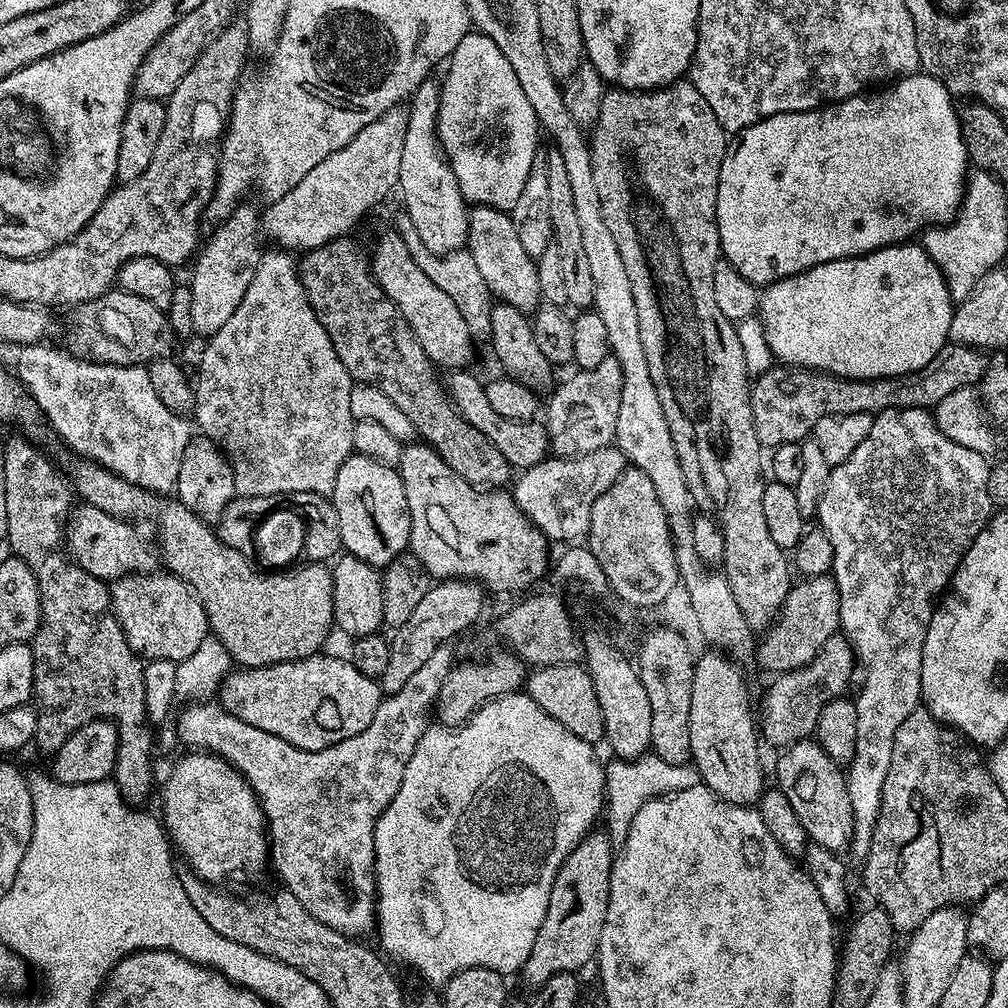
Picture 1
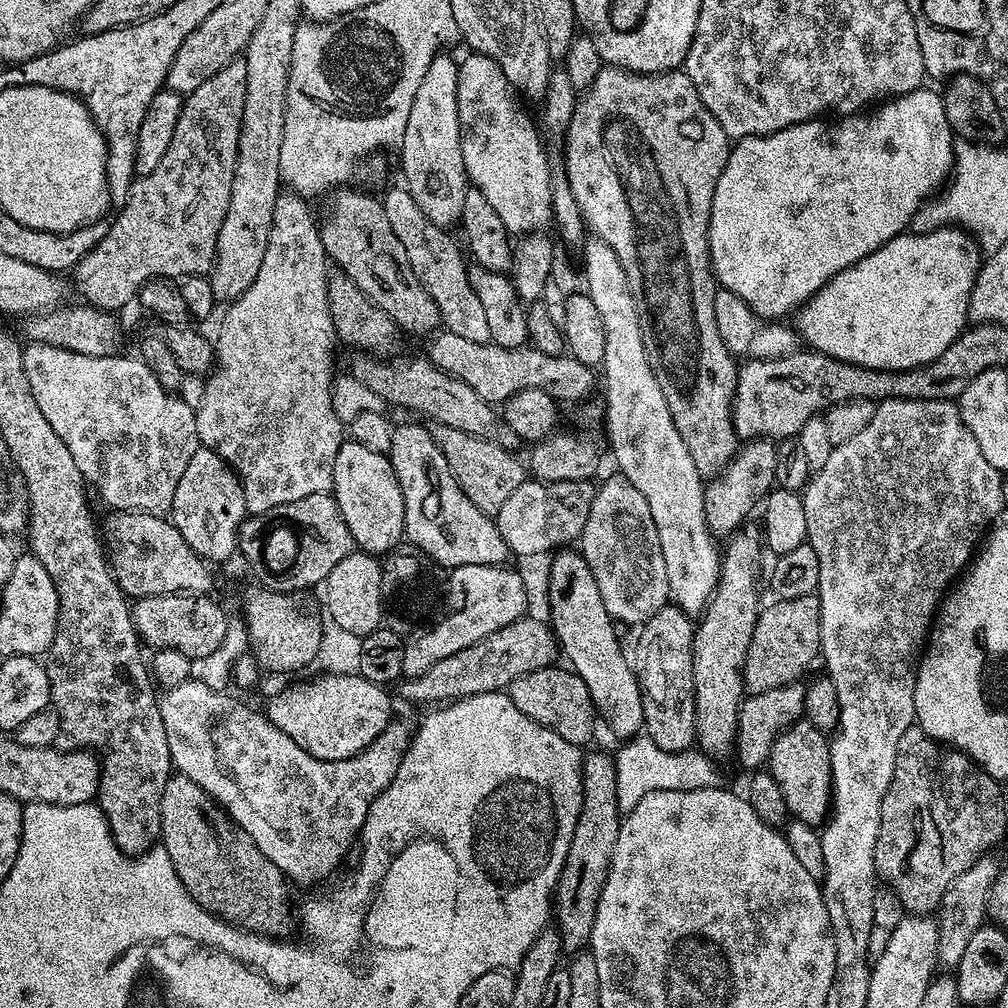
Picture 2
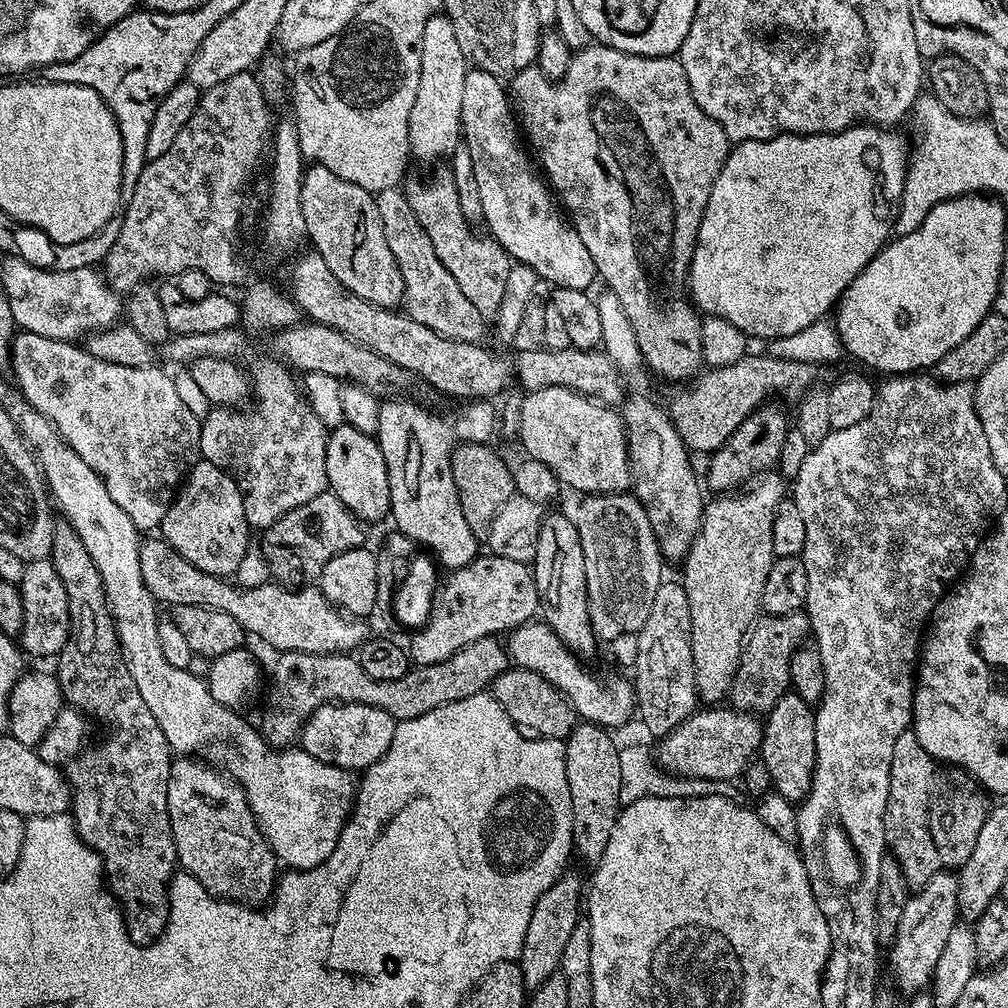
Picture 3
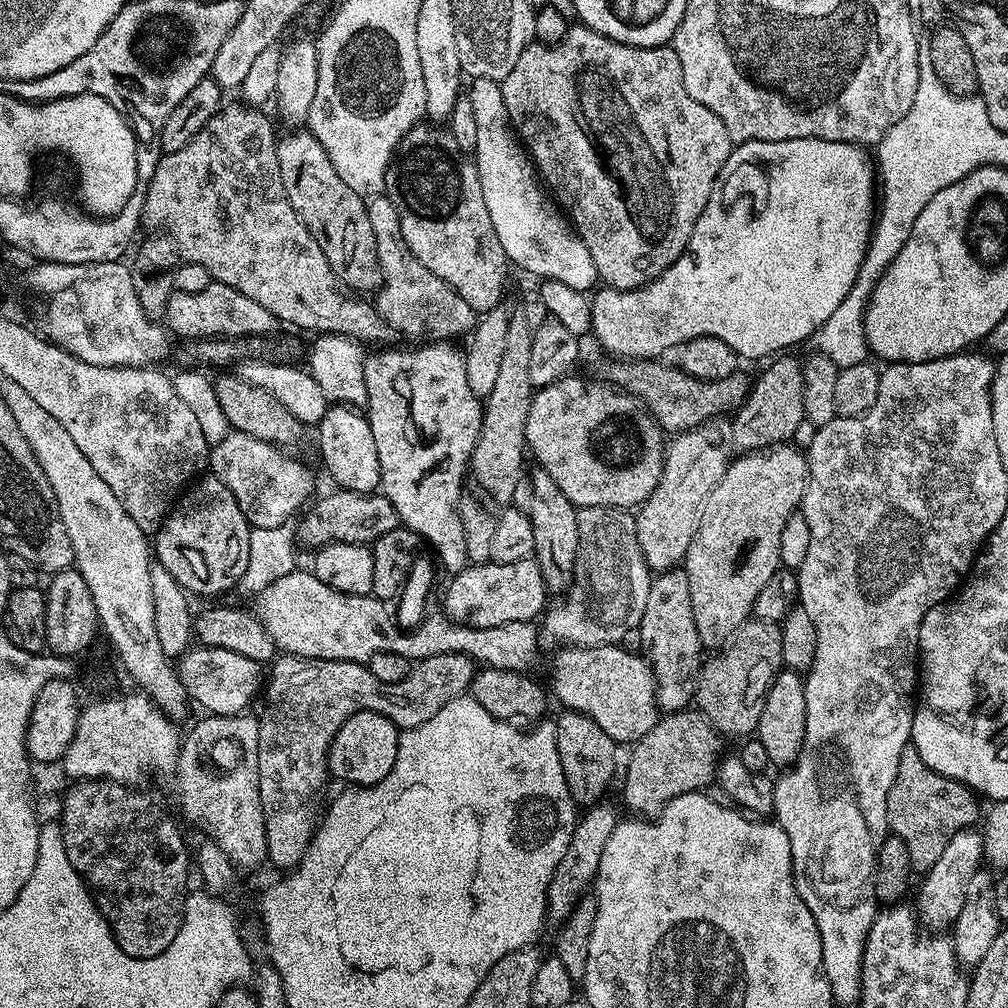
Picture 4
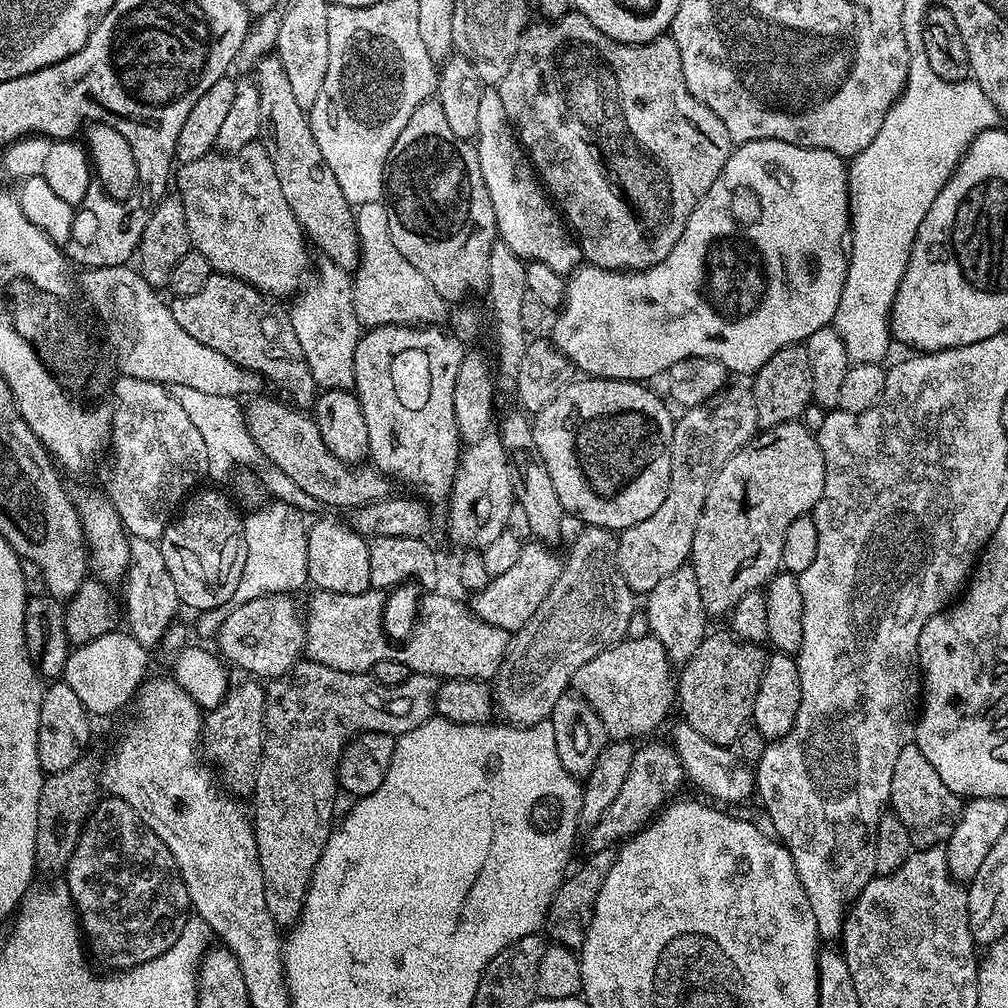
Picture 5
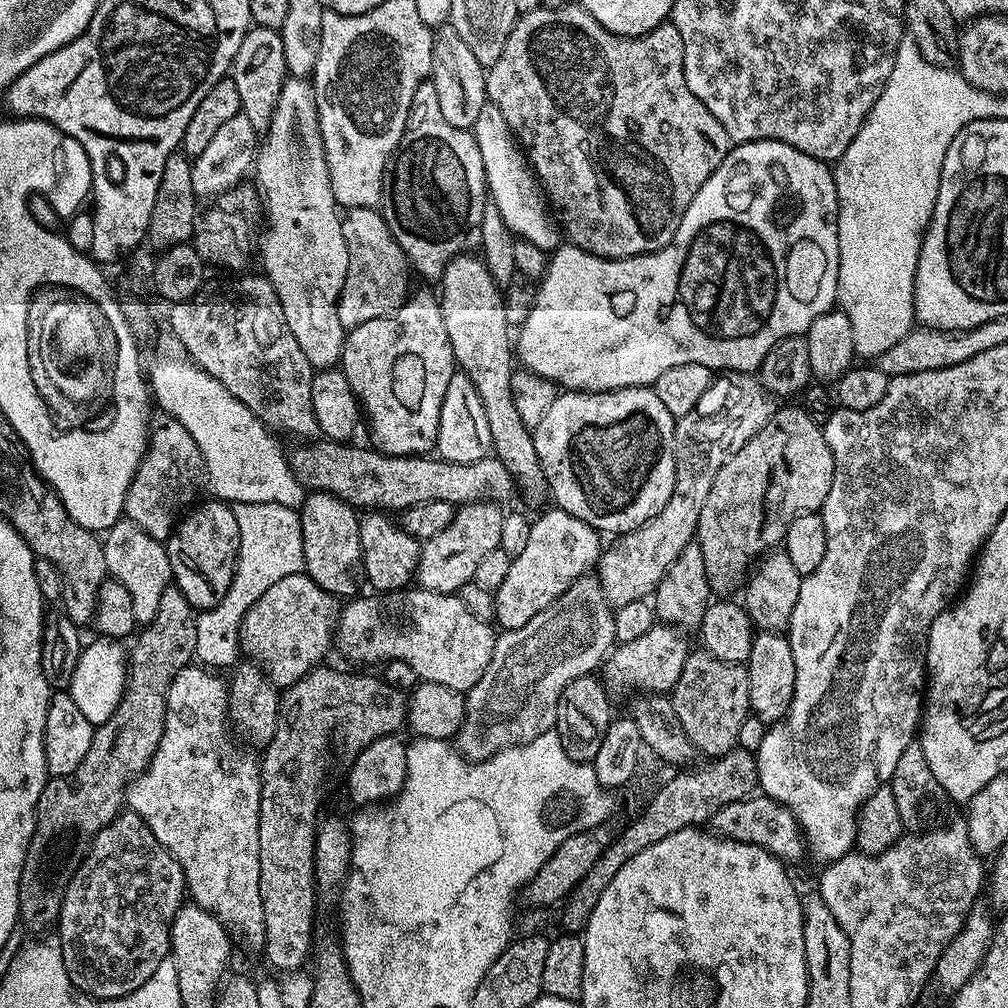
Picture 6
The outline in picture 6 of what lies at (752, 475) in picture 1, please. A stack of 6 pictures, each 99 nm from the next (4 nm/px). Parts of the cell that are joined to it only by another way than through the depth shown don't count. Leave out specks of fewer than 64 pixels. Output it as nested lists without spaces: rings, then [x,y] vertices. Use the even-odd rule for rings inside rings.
[[[569,2],[561,8],[535,8],[532,12],[525,12],[517,19],[516,25],[510,30],[510,38],[506,38],[506,46],[502,50],[498,62],[494,62],[487,69],[484,81],[490,103],[502,110],[510,130],[519,140],[524,149],[532,171],[536,173],[545,197],[553,209],[558,213],[558,223],[563,235],[577,248],[586,250],[603,260],[621,260],[631,256],[645,256],[648,252],[662,250],[674,238],[678,230],[678,222],[682,222],[682,214],[686,214],[686,206],[694,202],[694,194],[702,190],[702,182],[718,170],[718,166],[726,158],[730,141],[726,130],[722,130],[722,122],[694,98],[690,86],[686,86],[684,73],[684,47],[682,34],[671,24],[665,22],[644,36],[619,36],[606,26],[602,26],[579,3]]]

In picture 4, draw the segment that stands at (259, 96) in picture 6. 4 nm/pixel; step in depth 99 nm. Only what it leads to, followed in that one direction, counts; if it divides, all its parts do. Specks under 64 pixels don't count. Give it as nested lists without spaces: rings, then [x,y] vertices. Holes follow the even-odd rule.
[[[292,130],[288,133],[289,136],[281,135],[277,139],[276,153],[282,170],[282,186],[286,190],[286,198],[290,198],[290,206],[294,206],[306,230],[314,234],[314,242],[322,246],[322,254],[326,254],[326,262],[330,262],[336,277],[357,293],[375,293],[382,281],[365,197],[350,190],[350,186],[338,178],[334,162],[330,162],[322,142],[318,142],[311,132]]]

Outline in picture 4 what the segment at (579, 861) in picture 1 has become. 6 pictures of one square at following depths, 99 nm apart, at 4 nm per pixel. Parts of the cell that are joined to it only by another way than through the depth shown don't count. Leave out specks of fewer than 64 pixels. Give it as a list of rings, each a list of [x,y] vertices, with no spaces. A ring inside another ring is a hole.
[[[561,711],[561,716],[554,720],[556,726],[556,745],[558,758],[562,766],[562,774],[566,778],[566,786],[572,799],[580,806],[591,806],[605,799],[604,791],[612,784],[612,775],[616,772],[615,740],[598,726],[586,714],[581,712]]]

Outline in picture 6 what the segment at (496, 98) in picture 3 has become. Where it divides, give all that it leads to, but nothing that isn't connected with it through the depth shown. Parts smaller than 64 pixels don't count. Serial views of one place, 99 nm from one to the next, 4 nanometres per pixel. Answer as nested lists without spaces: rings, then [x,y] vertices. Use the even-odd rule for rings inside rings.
[[[490,102],[484,104],[478,113],[478,122],[474,122],[470,131],[478,142],[478,154],[482,154],[484,180],[488,183],[487,195],[491,203],[498,206],[498,211],[506,221],[506,226],[510,226],[512,235],[526,242],[534,242],[534,246],[546,253],[561,247],[562,229],[557,217],[545,197],[539,180],[536,179],[536,173],[528,163],[524,149],[510,130],[506,117],[502,115],[502,110],[498,110],[498,106]]]

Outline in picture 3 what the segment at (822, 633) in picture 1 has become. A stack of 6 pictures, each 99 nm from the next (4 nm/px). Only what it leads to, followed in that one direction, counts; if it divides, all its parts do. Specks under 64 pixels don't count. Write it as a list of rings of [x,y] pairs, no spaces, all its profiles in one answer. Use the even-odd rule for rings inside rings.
[[[807,611],[791,612],[785,616],[761,615],[752,625],[744,642],[744,652],[736,677],[732,679],[731,707],[741,712],[766,714],[790,688],[790,658],[809,639]]]

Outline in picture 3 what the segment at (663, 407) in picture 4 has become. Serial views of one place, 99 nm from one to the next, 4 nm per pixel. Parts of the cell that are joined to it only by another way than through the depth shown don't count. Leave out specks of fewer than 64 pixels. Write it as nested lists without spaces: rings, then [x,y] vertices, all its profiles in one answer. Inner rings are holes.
[[[543,347],[538,350],[526,350],[519,359],[520,376],[524,379],[525,389],[528,392],[542,390],[546,386],[562,386],[609,406],[619,405],[625,399],[625,377],[614,361],[602,350]],[[745,354],[738,362],[730,362],[730,366],[708,368],[699,376],[673,387],[676,389],[668,396],[666,411],[672,425],[684,439],[685,446],[693,453],[717,452],[756,408],[773,398],[780,398],[776,396],[785,396],[796,402],[804,393],[813,391],[817,365],[783,360],[767,354],[752,355]]]

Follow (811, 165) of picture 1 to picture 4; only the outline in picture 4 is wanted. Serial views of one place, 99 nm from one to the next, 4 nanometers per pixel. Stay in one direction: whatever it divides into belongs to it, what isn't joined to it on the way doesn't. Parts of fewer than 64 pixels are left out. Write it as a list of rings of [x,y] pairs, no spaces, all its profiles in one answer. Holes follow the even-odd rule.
[[[794,138],[778,142],[751,140],[735,145],[714,182],[714,190],[710,190],[710,202],[706,202],[706,210],[702,210],[694,226],[694,234],[690,234],[686,250],[659,278],[640,288],[631,288],[624,292],[620,288],[601,287],[591,297],[591,335],[596,336],[597,342],[608,354],[626,360],[655,360],[663,357],[663,352],[668,352],[671,348],[679,349],[688,340],[703,336],[722,338],[722,342],[726,342],[726,346],[730,346],[730,350],[734,350],[745,361],[763,361],[785,350],[792,350],[795,344],[800,344],[803,340],[805,343],[813,336],[822,326],[822,322],[826,322],[826,318],[830,318],[830,314],[834,314],[834,310],[842,306],[842,298],[850,294],[850,286],[854,286],[858,278],[860,267],[866,258],[868,243],[872,240],[872,225],[876,222],[877,211],[878,168],[867,147],[846,142],[826,142],[818,138]]]

